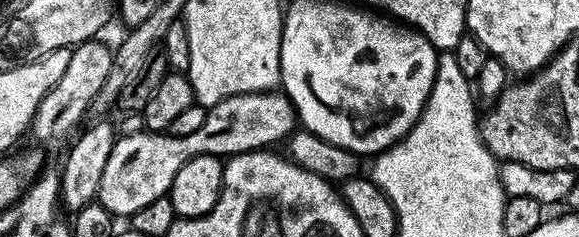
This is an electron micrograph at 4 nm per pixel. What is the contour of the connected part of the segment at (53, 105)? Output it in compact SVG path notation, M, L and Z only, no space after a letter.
M103 40L82 42L71 50L65 73L43 97L31 122L30 133L35 134L36 140L40 142L36 143L40 147L48 148L47 146L53 145L54 142L67 137L70 139L76 133L77 127L84 121L82 118L88 117L91 102L97 96L97 92L101 92L101 84L105 84L105 76L109 76L112 53L112 47L110 45L107 47Z

